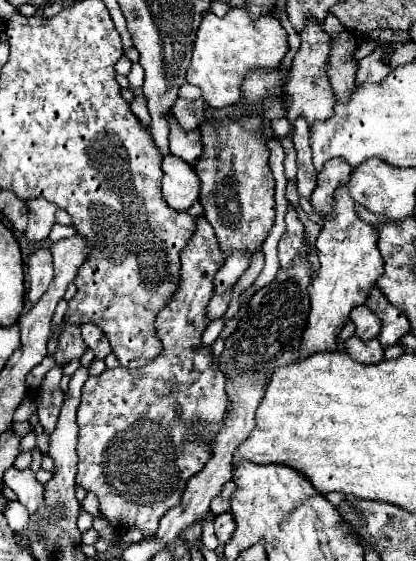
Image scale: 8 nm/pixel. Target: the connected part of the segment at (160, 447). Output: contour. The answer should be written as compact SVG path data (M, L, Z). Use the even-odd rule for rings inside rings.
M196 217L196 229L188 245L180 253L182 271L178 289L156 319L158 339L164 351L140 369L106 369L98 377L90 377L82 389L82 401L78 407L78 473L76 485L92 491L100 501L100 513L116 529L138 527L144 539L152 539L158 531L162 515L182 501L182 491L186 481L200 473L208 459L212 457L210 445L196 439L192 431L194 421L220 423L228 409L228 397L224 391L224 377L218 369L218 361L212 357L210 349L202 349L200 337L208 327L206 305L214 295L214 275L222 267L224 253L218 247L214 229L204 217Z

